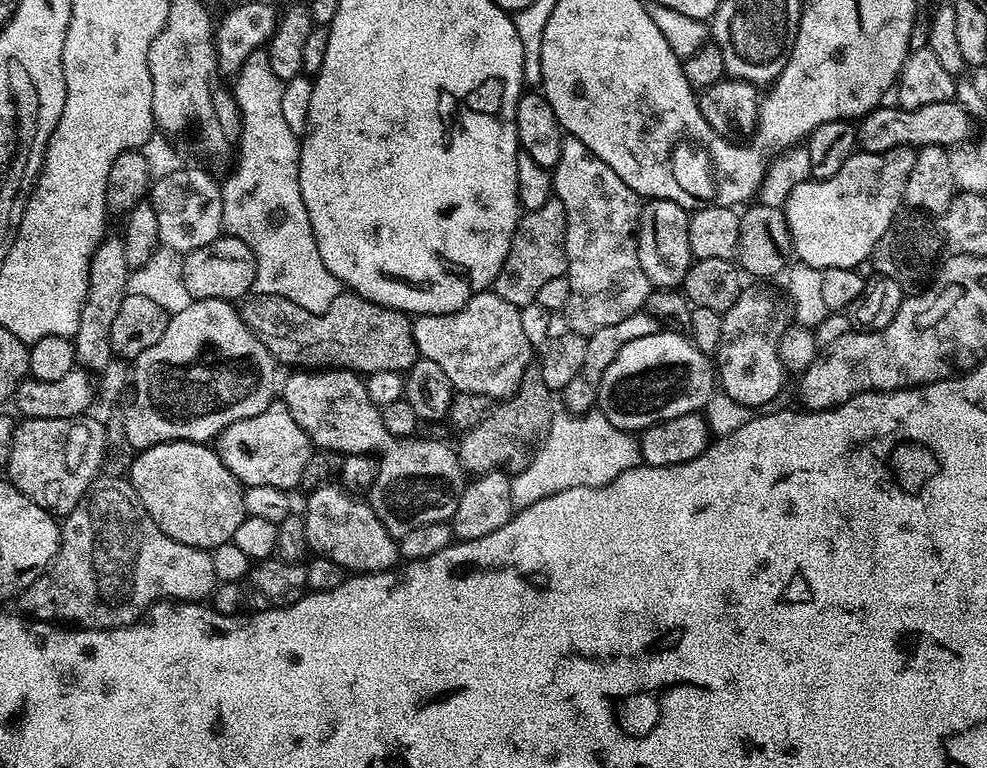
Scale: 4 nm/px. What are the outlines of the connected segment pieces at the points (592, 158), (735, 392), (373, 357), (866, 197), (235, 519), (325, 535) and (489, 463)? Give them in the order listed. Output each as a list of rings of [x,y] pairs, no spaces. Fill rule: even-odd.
[[[565,135],[562,155],[551,174],[555,199],[560,200],[566,210],[566,275],[570,282],[572,324],[580,328],[578,334],[589,337],[594,334],[592,324],[596,324],[597,330],[614,326],[614,322],[630,318],[630,314],[647,305],[644,303],[648,300],[650,285],[639,265],[636,249],[642,197],[573,136]],[[604,296],[608,296],[608,300],[628,300],[628,312],[620,312],[620,316],[612,316],[612,320],[608,320],[604,312],[596,312],[596,320],[592,320],[592,312],[584,312],[584,304],[596,304],[596,300],[604,300]]]
[[[748,288],[723,312],[722,340],[714,353],[714,367],[722,392],[745,410],[760,410],[784,388],[786,373],[780,361],[780,339],[790,327],[790,312],[768,288]]]
[[[279,294],[253,295],[243,301],[242,315],[250,331],[281,365],[294,366],[297,361],[302,361],[316,366],[319,360],[332,359],[328,361],[357,374],[376,371],[404,374],[417,359],[415,356],[404,356],[404,348],[412,352],[416,347],[409,317],[403,312],[363,300],[355,294],[341,294],[334,298],[334,302],[330,302],[330,306],[322,313],[302,310],[302,306]]]
[[[895,148],[885,152],[857,151],[833,177],[825,180],[806,179],[790,190],[782,211],[784,223],[788,225],[788,239],[792,242],[795,259],[801,264],[809,264],[821,270],[842,266],[843,268],[861,267],[860,263],[871,257],[874,246],[882,234],[886,234],[886,226],[901,211],[904,204],[906,178],[910,174],[910,166],[914,166],[916,152],[910,148]]]
[[[168,440],[135,453],[130,479],[142,506],[174,542],[211,550],[231,542],[246,515],[245,485],[220,461],[215,447],[194,440]]]
[[[332,482],[311,489],[307,496],[308,501],[304,504],[302,515],[308,546],[315,555],[330,558],[330,562],[338,562],[338,566],[342,566],[352,574],[387,572],[397,567],[396,560],[401,559],[397,537],[391,536],[386,530],[386,526],[382,526],[382,522],[374,514],[371,504]]]
[[[534,362],[522,374],[522,380],[511,396],[501,399],[478,426],[467,429],[458,443],[458,455],[465,473],[479,474],[489,470],[519,470],[528,463],[538,447],[542,434],[552,424],[553,392],[542,382],[542,370]]]

